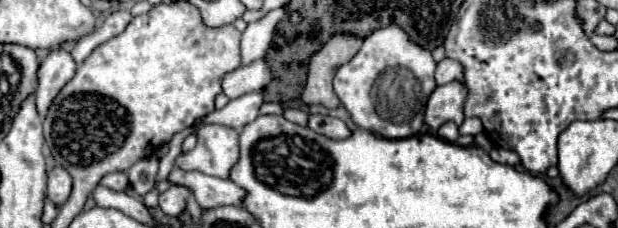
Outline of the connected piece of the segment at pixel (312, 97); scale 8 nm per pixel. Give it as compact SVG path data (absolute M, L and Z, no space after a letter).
M333 35L329 43L323 45L319 53L311 57L309 77L305 91L301 95L307 105L323 105L329 109L337 109L341 105L339 97L333 91L333 75L339 65L345 65L359 51L361 39L353 35Z

